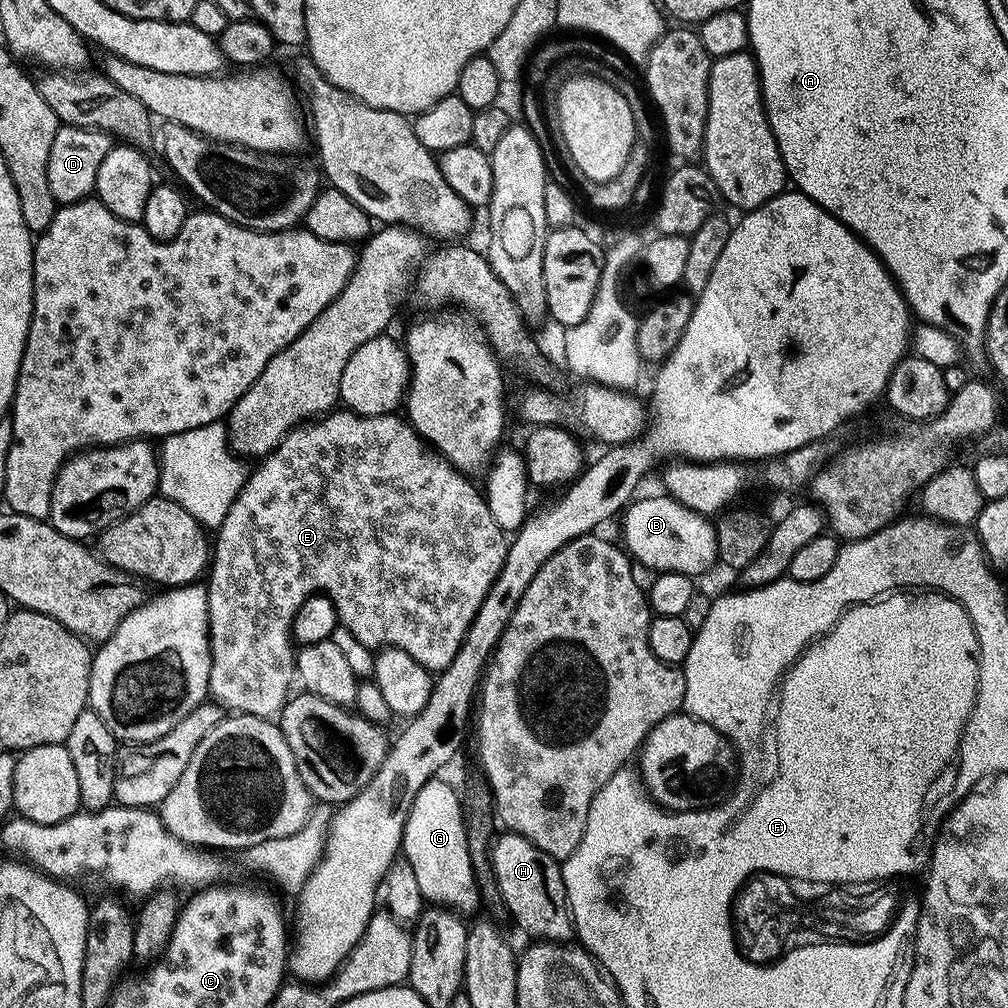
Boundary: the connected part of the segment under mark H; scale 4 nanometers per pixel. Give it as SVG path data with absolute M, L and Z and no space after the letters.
M504 830L501 833L490 845L490 859L499 899L504 899L513 922L536 942L571 941L574 936L572 912L568 909L561 861L538 850L534 842L522 838L517 832Z

